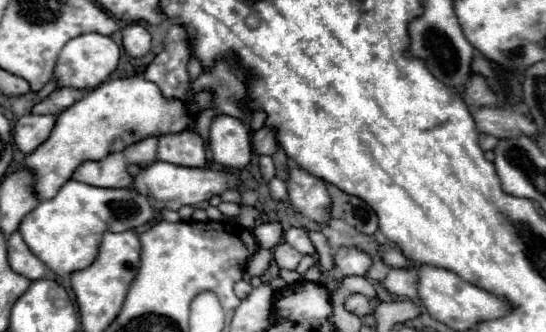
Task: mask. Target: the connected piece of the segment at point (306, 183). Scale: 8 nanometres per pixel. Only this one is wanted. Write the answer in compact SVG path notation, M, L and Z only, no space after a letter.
M301 168L289 170L289 200L293 208L309 220L325 226L331 220L331 198L321 178L311 176Z

